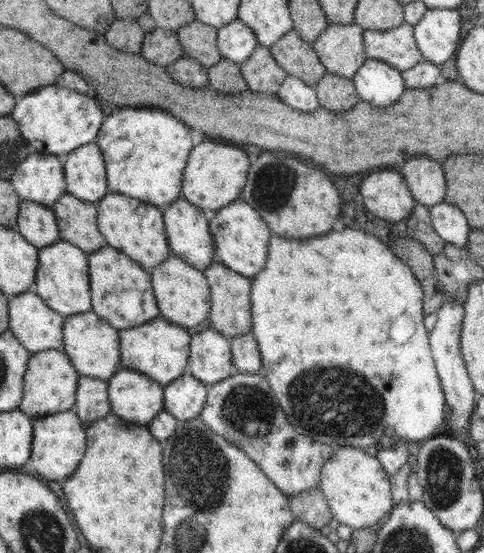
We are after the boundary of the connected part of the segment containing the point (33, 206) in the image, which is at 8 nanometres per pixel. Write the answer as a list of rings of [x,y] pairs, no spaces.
[[[22,200],[17,230],[40,249],[61,240],[58,216],[51,207]]]

